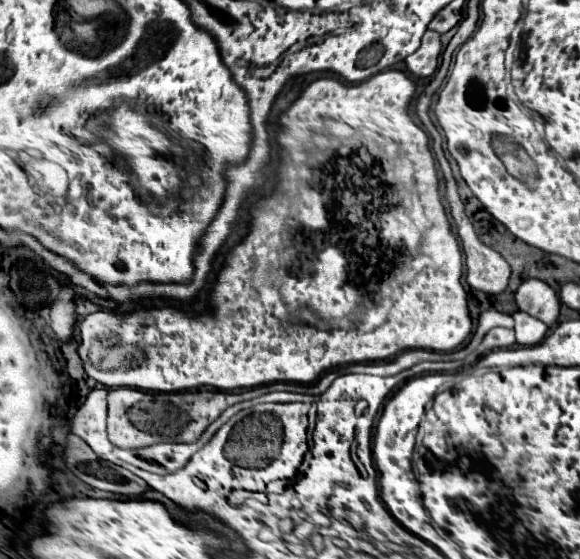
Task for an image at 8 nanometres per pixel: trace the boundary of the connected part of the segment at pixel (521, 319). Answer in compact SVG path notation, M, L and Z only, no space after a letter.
M514 312L512 314L516 326L516 342L522 344L522 346L534 346L538 342L544 340L546 332L548 332L548 326L544 322L540 322L538 318L526 314L526 312Z

